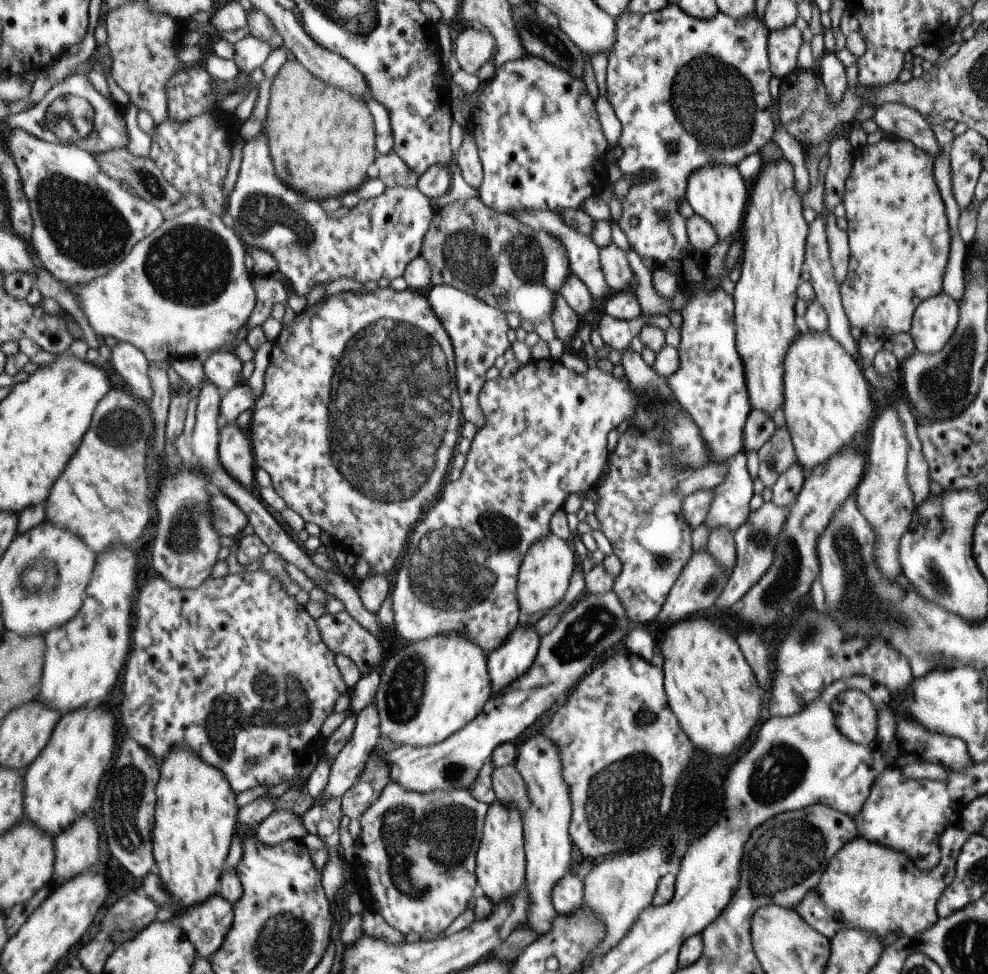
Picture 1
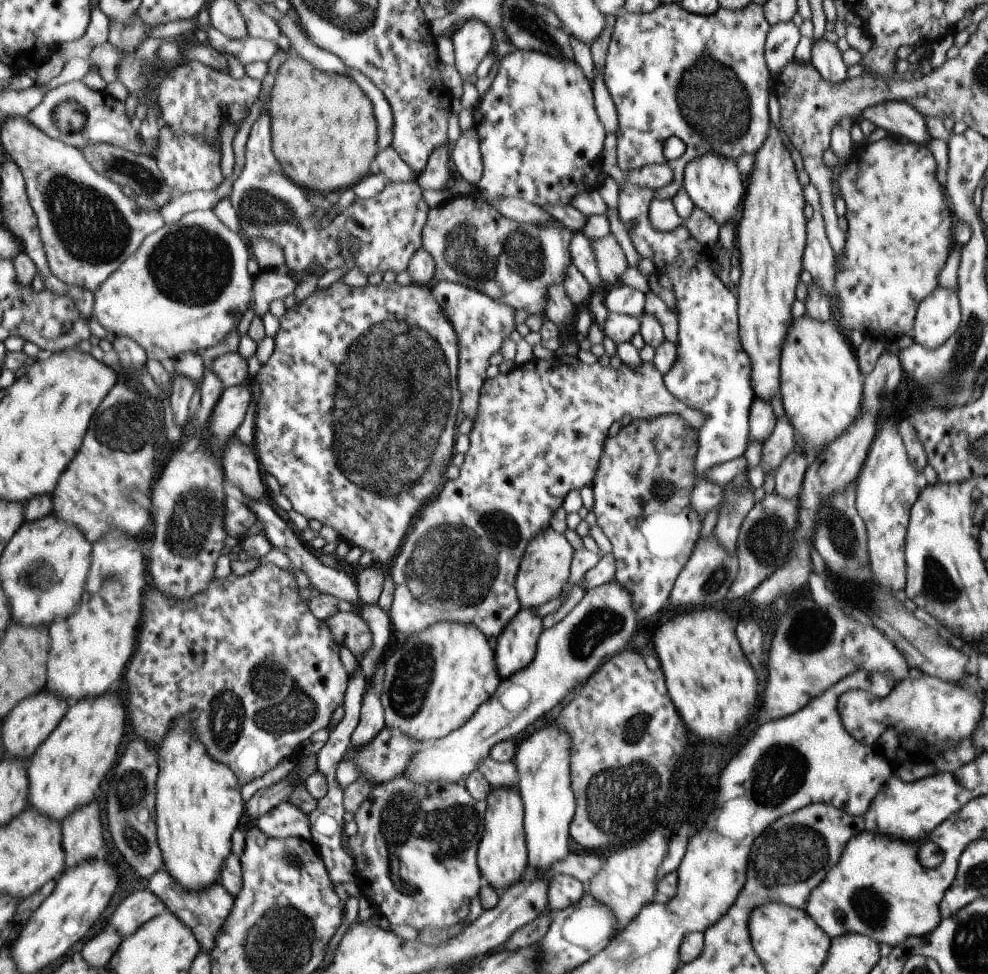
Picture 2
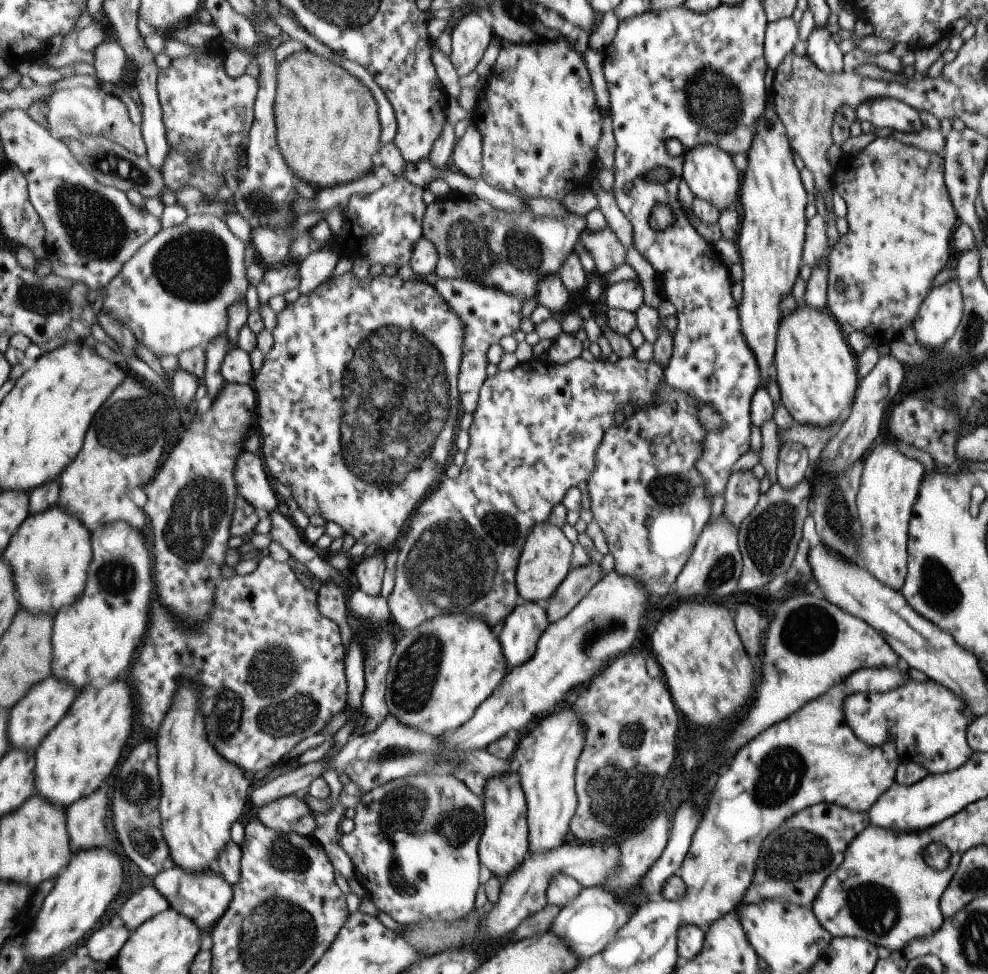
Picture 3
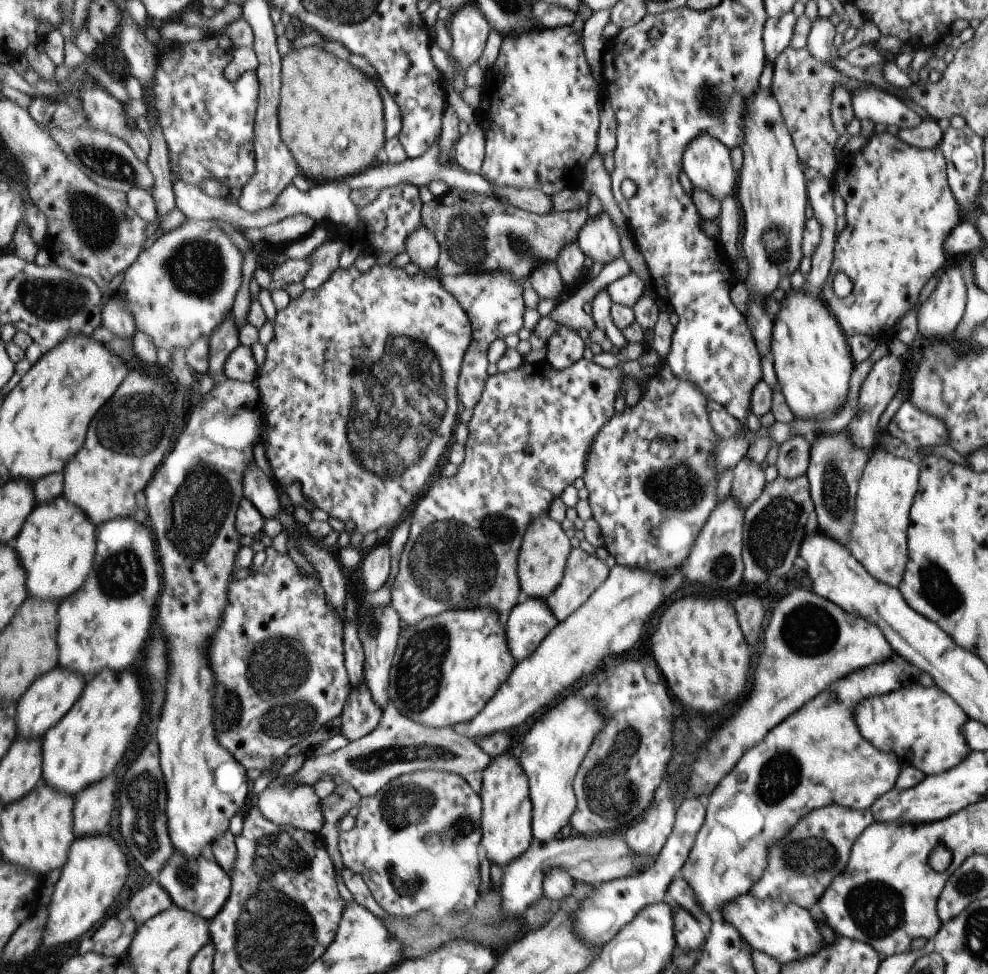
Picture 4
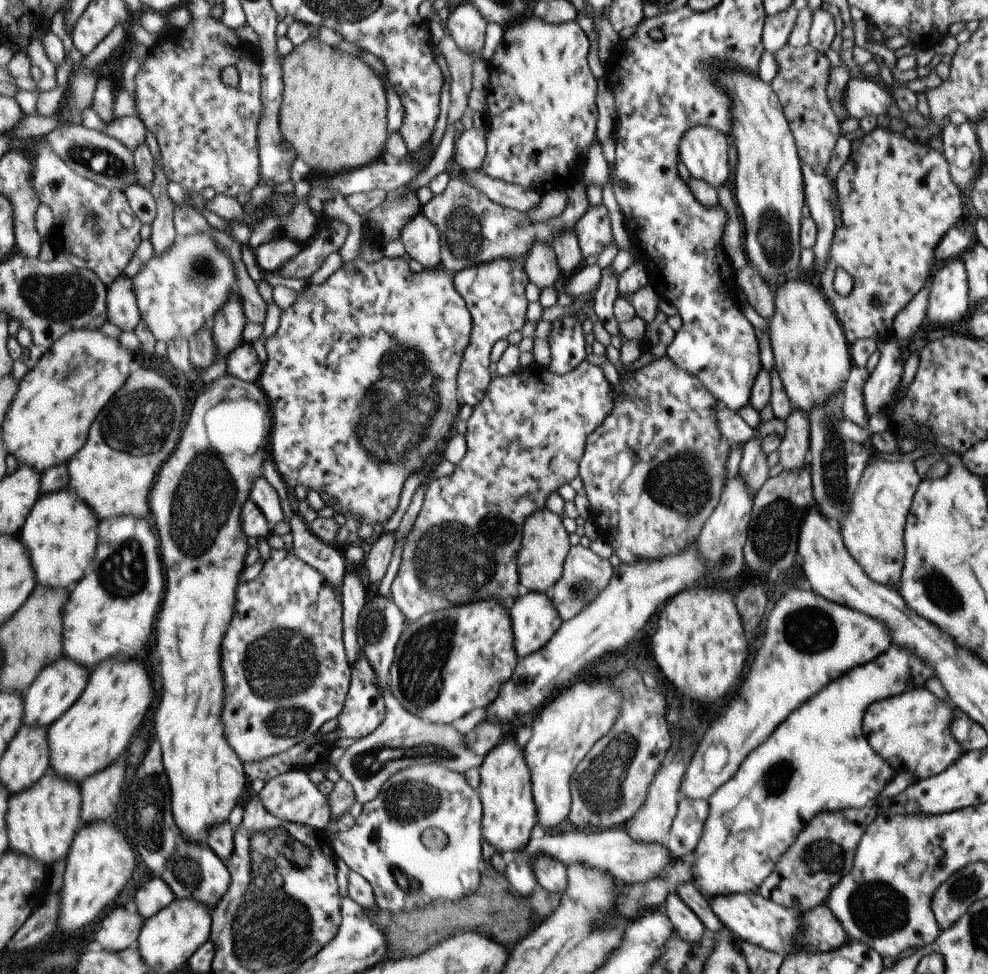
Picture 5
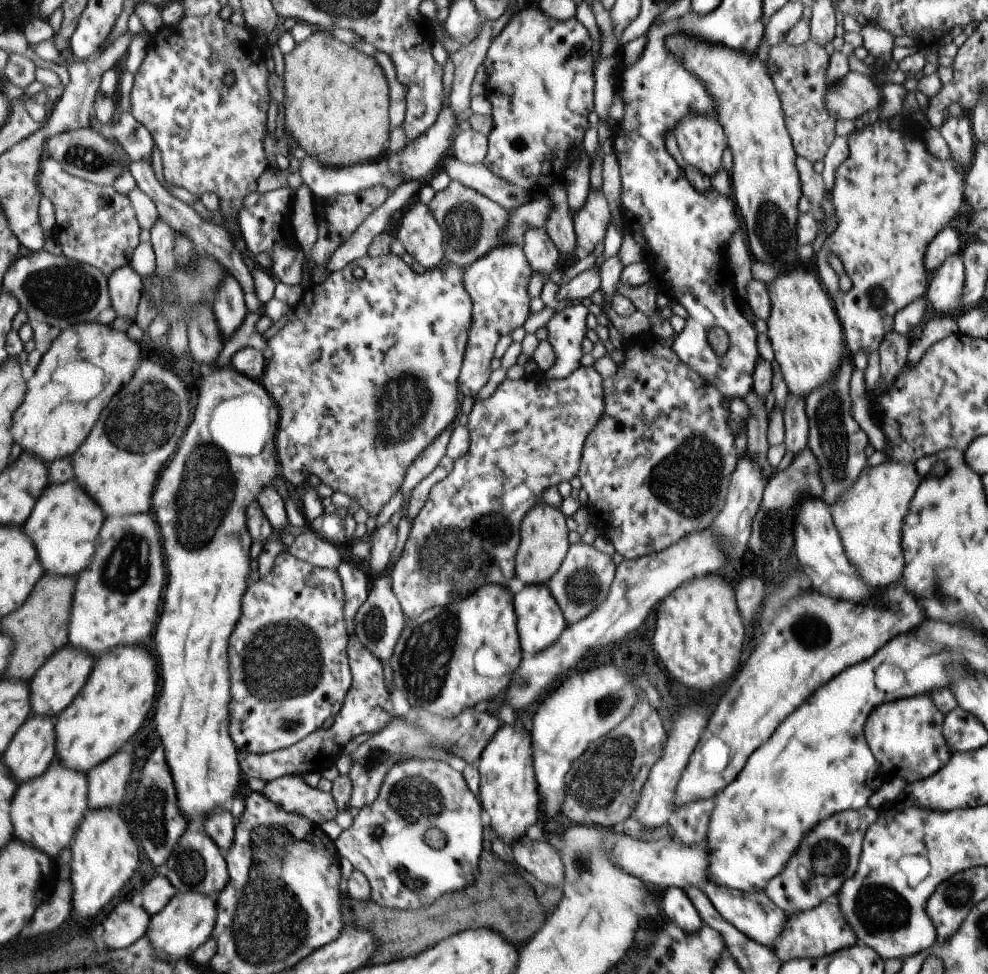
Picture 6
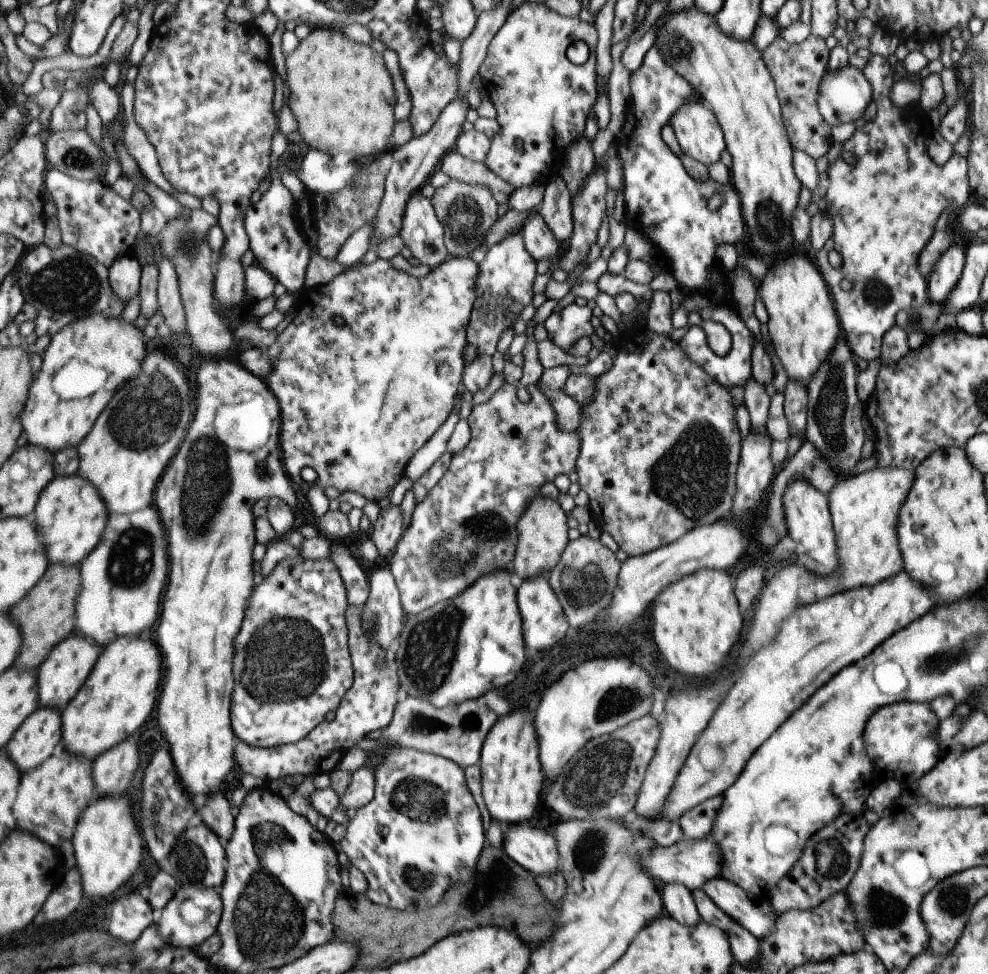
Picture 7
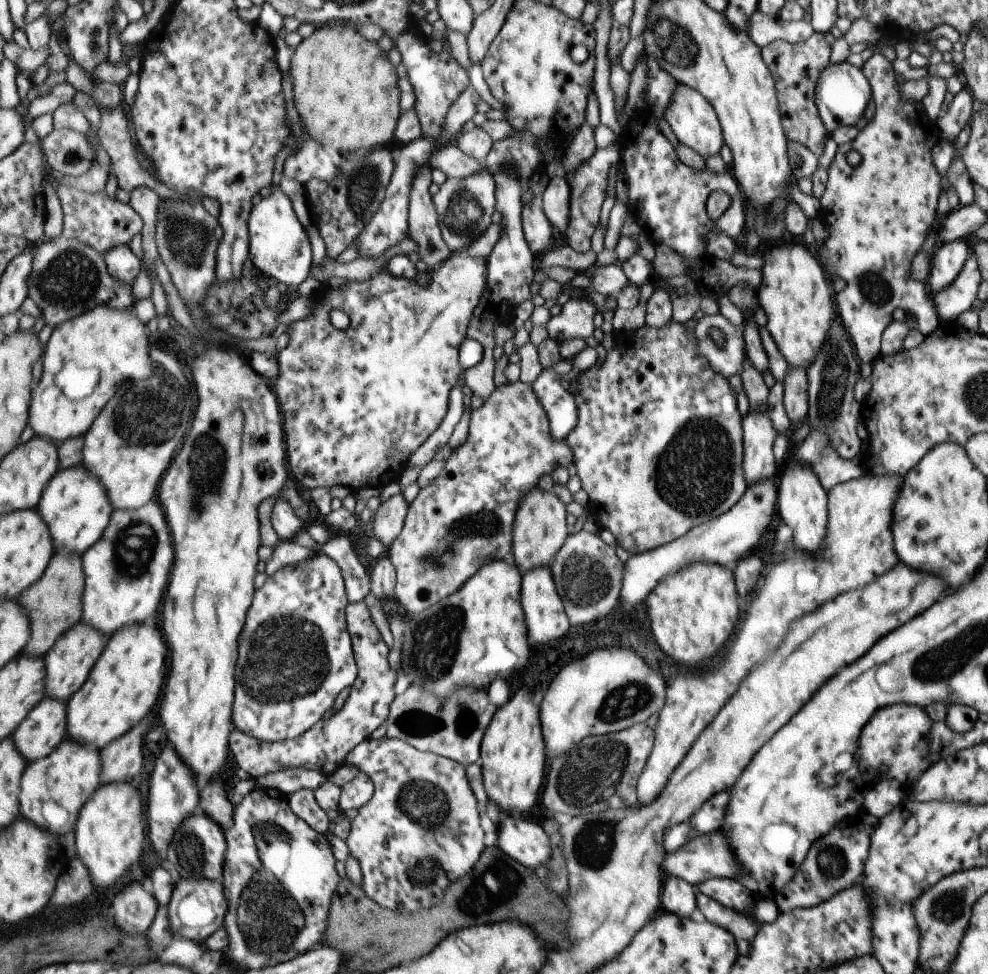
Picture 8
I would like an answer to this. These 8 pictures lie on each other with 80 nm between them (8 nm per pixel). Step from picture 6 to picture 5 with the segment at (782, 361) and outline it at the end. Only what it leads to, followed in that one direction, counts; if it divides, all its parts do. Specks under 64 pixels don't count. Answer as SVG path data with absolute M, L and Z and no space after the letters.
M803 275L799 280L786 280L778 286L774 293L774 306L775 310L767 324L766 332L771 344L775 372L791 408L807 414L813 410L813 406L823 406L827 398L831 398L831 394L842 392L848 372L853 366L849 345L830 304L809 275Z

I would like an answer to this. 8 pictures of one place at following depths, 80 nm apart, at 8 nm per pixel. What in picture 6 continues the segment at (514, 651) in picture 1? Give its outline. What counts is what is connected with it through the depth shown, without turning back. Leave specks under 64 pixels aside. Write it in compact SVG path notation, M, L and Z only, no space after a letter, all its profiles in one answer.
M524 585L521 591L512 594L517 618L518 638L521 657L532 657L534 654L553 644L565 630L566 622L557 602L551 596L546 585Z

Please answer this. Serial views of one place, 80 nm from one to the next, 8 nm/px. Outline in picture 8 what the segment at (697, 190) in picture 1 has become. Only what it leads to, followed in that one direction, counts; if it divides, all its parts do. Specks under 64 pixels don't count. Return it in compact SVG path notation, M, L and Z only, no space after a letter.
M676 82L670 101L662 112L662 118L669 124L676 140L700 154L704 160L711 155L717 155L724 144L720 124L711 103L685 83Z

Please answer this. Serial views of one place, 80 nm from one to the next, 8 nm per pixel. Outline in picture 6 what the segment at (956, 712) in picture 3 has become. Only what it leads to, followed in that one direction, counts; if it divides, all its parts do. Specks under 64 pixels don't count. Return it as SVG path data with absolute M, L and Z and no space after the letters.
M930 695L894 700L880 704L871 711L865 726L863 726L863 734L865 734L867 746L885 778L903 779L908 784L931 776L948 761L951 752L941 736L943 717L933 705Z

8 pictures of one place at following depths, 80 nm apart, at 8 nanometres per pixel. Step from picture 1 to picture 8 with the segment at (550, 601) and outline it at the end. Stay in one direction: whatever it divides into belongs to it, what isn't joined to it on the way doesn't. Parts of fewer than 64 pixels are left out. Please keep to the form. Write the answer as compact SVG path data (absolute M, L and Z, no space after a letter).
M538 486L530 488L518 502L512 522L512 558L521 573L538 566L549 566L554 554L569 533L565 524L565 505L553 491L544 491Z

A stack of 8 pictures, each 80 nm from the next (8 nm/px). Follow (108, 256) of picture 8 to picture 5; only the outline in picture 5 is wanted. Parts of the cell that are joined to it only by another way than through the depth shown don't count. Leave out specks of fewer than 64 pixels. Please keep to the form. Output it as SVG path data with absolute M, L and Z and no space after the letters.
M122 276L108 287L107 312L109 322L121 332L136 331L142 318L133 279Z

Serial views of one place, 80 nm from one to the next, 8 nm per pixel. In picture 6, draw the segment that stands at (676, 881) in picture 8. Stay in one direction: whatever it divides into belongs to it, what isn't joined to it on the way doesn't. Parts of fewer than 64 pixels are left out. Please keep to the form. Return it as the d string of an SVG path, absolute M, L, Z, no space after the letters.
M667 887L660 892L659 898L665 912L665 921L673 923L686 933L701 928L703 922L683 889Z

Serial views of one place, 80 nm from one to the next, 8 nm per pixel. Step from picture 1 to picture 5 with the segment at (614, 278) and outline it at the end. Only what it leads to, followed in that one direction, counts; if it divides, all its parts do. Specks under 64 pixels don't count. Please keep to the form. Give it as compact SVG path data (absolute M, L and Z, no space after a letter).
M589 206L574 226L582 259L589 256L599 256L607 244L613 242L609 216L605 206Z

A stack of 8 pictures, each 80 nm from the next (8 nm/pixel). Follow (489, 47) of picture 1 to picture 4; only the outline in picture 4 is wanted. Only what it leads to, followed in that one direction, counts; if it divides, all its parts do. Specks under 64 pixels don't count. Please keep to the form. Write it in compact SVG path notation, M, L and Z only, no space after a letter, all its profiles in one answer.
M474 3L452 13L448 23L454 40L452 53L458 60L458 67L467 70L481 56L490 24Z

